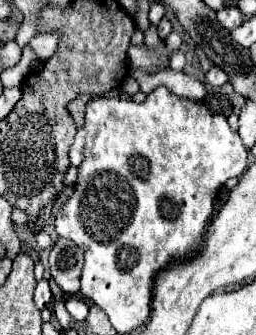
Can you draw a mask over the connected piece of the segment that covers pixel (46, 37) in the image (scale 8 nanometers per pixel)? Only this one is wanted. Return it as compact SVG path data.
M53 30L53 32L39 32L29 42L29 46L37 52L39 60L49 60L55 54L57 44L59 44L59 32L57 30Z

